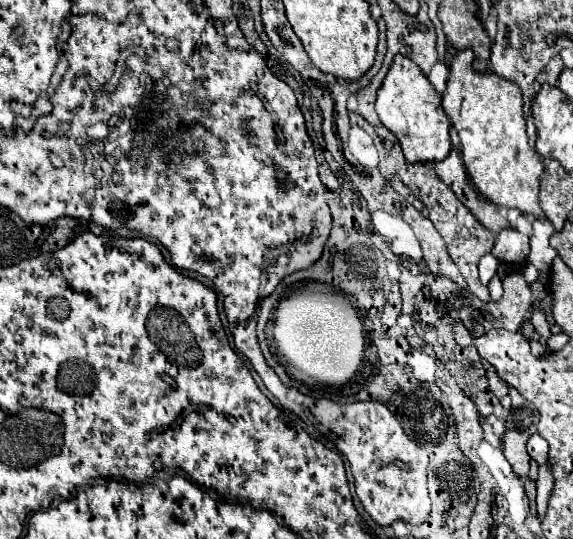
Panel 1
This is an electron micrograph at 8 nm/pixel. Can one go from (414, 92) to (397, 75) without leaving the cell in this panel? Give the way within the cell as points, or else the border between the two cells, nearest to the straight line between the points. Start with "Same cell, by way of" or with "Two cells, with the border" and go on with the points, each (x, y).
Same cell, by way of (404, 85)

